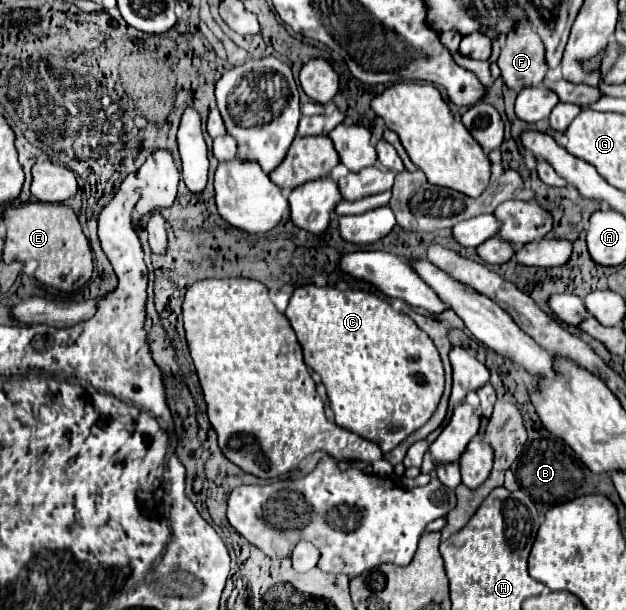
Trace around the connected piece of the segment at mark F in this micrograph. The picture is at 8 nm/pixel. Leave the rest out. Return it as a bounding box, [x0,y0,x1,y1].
[497,19,549,91]

